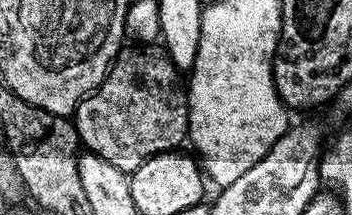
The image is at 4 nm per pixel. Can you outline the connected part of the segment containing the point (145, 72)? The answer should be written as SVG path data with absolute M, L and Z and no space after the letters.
M157 42L123 46L106 78L74 110L72 122L81 146L89 154L104 157L108 165L133 173L145 159L181 148L182 139L184 143L187 138L190 104L183 76L166 48Z

